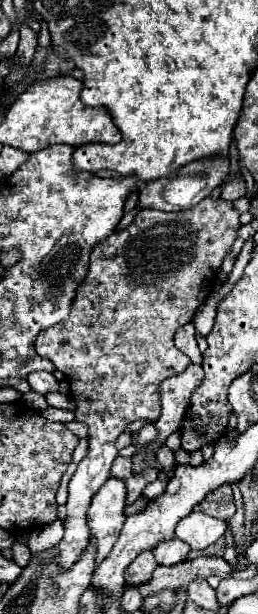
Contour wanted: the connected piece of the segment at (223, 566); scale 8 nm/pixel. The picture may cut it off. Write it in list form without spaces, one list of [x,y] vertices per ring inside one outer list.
[[[198,556],[194,560],[184,560],[176,566],[158,566],[150,578],[150,582],[138,586],[142,598],[154,596],[166,588],[178,588],[188,586],[192,580],[206,580],[208,576],[228,578],[232,572],[236,572],[224,558],[220,556]]]

